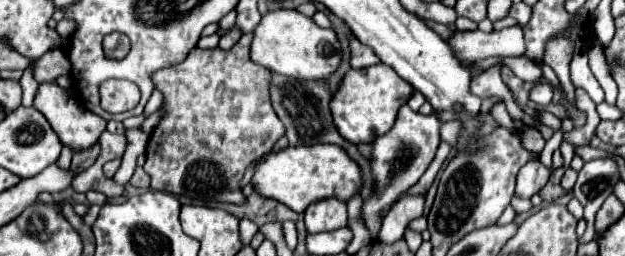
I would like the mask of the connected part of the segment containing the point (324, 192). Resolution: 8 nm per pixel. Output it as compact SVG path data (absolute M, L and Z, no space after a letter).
M335 145L285 147L257 161L251 185L261 197L279 201L289 209L303 213L311 203L325 197L337 197L341 201L351 199L351 195L361 189L361 169L341 147Z

